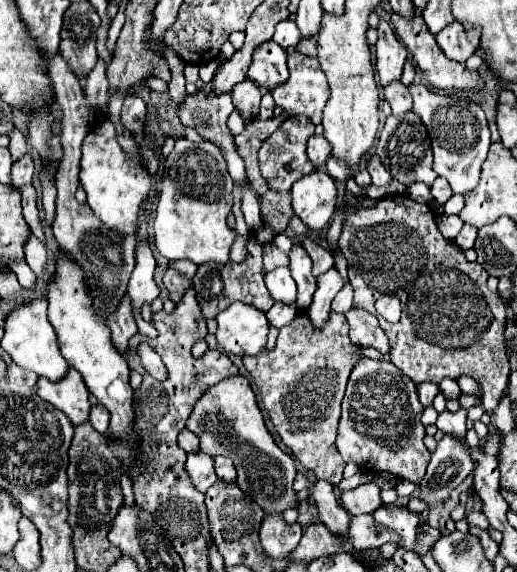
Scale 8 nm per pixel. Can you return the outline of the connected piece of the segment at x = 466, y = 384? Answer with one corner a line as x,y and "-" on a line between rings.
463,376
463,378
459,378
457,382
459,382
459,388
461,388
463,394
473,394
473,396
477,396
477,400
481,400
483,390
481,390
479,382
475,382
471,376

